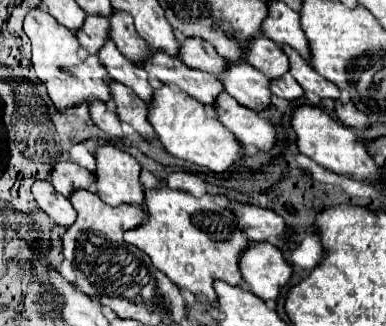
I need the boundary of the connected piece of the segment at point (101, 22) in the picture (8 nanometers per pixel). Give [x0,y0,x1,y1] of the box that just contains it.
[75,16,111,54]

